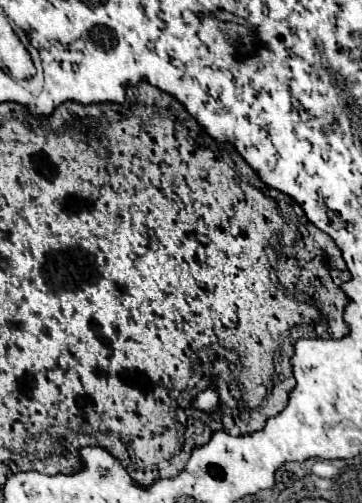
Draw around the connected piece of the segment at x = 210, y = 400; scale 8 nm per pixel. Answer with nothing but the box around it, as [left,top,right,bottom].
[193,388,221,412]

